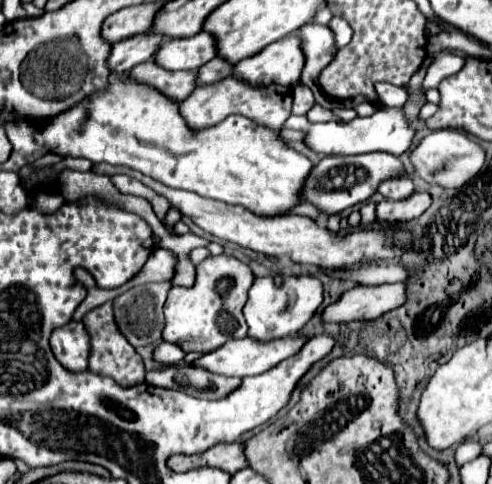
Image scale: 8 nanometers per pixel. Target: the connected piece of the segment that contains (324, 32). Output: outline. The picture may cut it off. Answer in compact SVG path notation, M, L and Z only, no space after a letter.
M309 23L307 27L301 27L297 31L297 35L303 39L303 53L305 53L305 75L301 77L301 81L305 85L309 85L309 89L315 95L315 103L319 103L325 109L333 109L333 107L355 107L363 101L367 101L365 97L353 97L353 99L345 99L345 101L335 101L329 99L325 95L325 91L321 91L321 85L317 83L317 75L333 61L337 47L335 47L335 35L327 25L317 25L317 23Z

